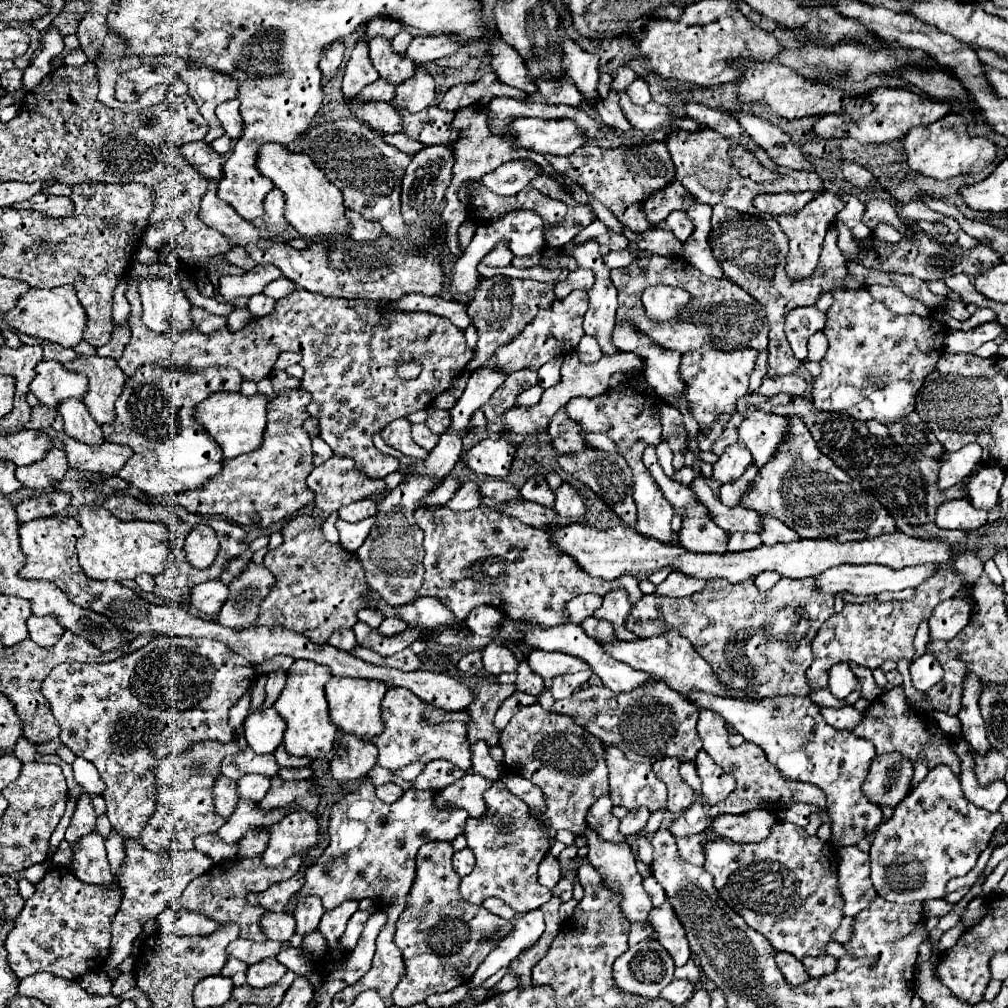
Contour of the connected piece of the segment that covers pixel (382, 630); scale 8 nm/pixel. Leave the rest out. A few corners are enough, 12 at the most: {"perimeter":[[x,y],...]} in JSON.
{"perimeter":[[388,617],[378,627],[380,635],[396,635],[406,629],[400,617]]}

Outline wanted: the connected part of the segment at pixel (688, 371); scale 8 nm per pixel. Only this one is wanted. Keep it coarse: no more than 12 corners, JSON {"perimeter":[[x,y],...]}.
{"perimeter":[[702,347],[682,355],[700,427],[734,413],[758,351]]}

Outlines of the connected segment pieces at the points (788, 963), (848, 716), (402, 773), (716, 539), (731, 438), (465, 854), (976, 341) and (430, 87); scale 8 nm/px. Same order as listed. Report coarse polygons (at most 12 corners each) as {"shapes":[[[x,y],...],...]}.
{"shapes":[[[776,953],[776,965],[792,989],[810,981],[790,953]],[[818,705],[822,717],[836,729],[852,729],[862,713],[854,707]],[[410,763],[402,769],[392,771],[392,775],[412,781],[424,765]],[[656,451],[644,465],[682,515],[680,545],[692,553],[726,553],[726,537],[690,487],[668,479]],[[732,415],[722,437],[714,443],[714,453],[720,455],[728,445],[738,441],[736,429],[742,415]],[[468,847],[454,853],[454,869],[460,877],[474,869],[474,853]],[[996,321],[970,331],[950,331],[946,353],[974,353],[996,339],[1002,325]],[[418,77],[398,85],[392,105],[418,113],[434,103],[434,79]]]}

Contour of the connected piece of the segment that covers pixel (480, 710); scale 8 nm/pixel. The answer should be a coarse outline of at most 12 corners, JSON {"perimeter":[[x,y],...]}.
{"perimeter":[[515,684],[472,687],[474,701],[464,709],[470,743],[498,745],[493,720]]}

